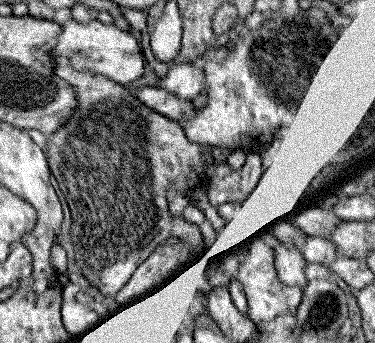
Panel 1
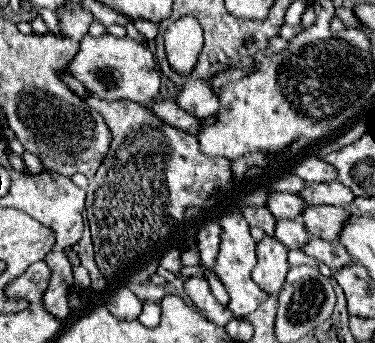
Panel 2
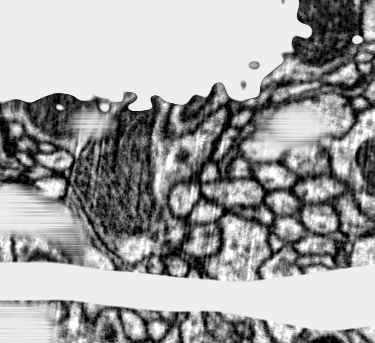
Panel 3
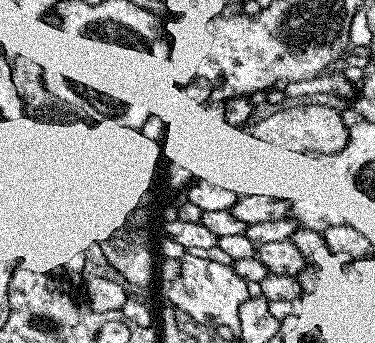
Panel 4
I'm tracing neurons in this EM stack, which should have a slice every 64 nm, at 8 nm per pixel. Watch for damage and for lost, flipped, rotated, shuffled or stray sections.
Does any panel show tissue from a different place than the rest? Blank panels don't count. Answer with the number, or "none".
none

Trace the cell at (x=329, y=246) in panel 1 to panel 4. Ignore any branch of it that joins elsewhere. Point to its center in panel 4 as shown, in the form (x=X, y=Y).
(x=252, y=270)

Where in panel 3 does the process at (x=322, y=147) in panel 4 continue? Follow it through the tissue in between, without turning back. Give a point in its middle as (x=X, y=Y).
(x=326, y=114)

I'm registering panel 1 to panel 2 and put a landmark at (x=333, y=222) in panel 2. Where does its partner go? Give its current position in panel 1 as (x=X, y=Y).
(x=354, y=240)

